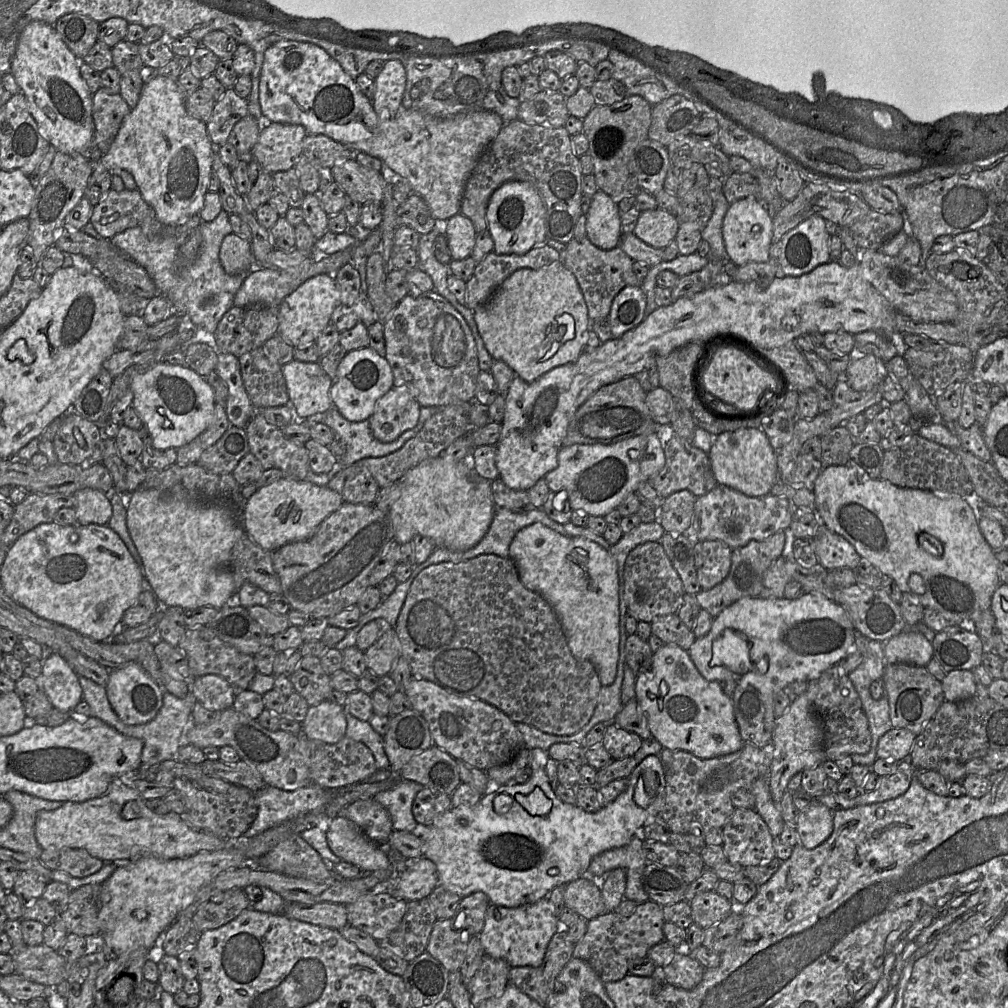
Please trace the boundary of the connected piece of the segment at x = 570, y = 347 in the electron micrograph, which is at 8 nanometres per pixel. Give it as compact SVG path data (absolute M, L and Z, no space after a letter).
M561 260L540 269L516 270L473 314L491 357L506 363L528 383L555 367L575 362L588 341L590 318L583 293Z

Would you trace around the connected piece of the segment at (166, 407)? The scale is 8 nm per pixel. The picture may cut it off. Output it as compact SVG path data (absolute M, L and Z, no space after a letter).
M157 362L150 369L135 374L129 384L135 408L148 427L153 445L158 450L178 449L200 435L212 422L215 395L209 383L188 366Z

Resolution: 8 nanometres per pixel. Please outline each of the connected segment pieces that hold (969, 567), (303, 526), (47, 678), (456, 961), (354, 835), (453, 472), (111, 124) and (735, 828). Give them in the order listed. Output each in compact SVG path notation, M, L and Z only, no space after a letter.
M846 465L822 469L813 493L820 523L843 536L881 575L893 578L902 593L917 595L924 609L935 610L952 625L965 625L983 610L990 609L993 593L1000 585L998 560L980 531L978 513L963 497L902 488L881 478L862 481Z
M282 477L259 488L245 501L243 529L257 545L275 551L286 544L310 539L320 524L343 503L342 494L327 486Z
M43 647L40 689L44 691L53 708L73 712L83 699L77 673L59 654Z
M437 919L431 931L426 952L449 972L461 968L471 940L478 935L466 929L455 929L451 919Z
M337 816L324 825L328 846L342 861L356 865L362 872L391 867L386 848L369 840L352 821Z
M472 453L459 461L442 455L427 459L407 471L396 482L400 484L400 497L390 507L389 515L394 529L394 540L400 545L421 535L430 538L437 548L465 551L477 545L489 530L496 510L492 484L476 471Z
M101 87L92 95L94 144L105 154L115 139L124 118L131 111L120 94L114 94Z
M736 808L722 830L723 850L734 865L757 866L776 856L774 837L755 809Z

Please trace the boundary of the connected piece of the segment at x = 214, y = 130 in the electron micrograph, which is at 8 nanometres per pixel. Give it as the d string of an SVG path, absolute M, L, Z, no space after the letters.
M234 88L226 89L224 95L216 101L207 123L213 145L219 147L225 144L234 125L248 114L248 101L240 97Z

